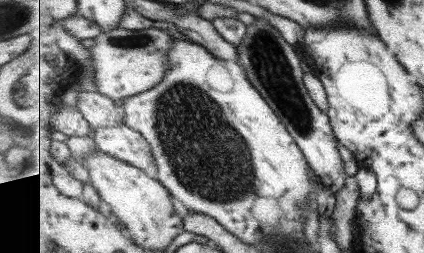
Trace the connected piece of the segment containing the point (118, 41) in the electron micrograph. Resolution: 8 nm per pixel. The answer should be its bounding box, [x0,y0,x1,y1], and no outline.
[90,28,176,99]

